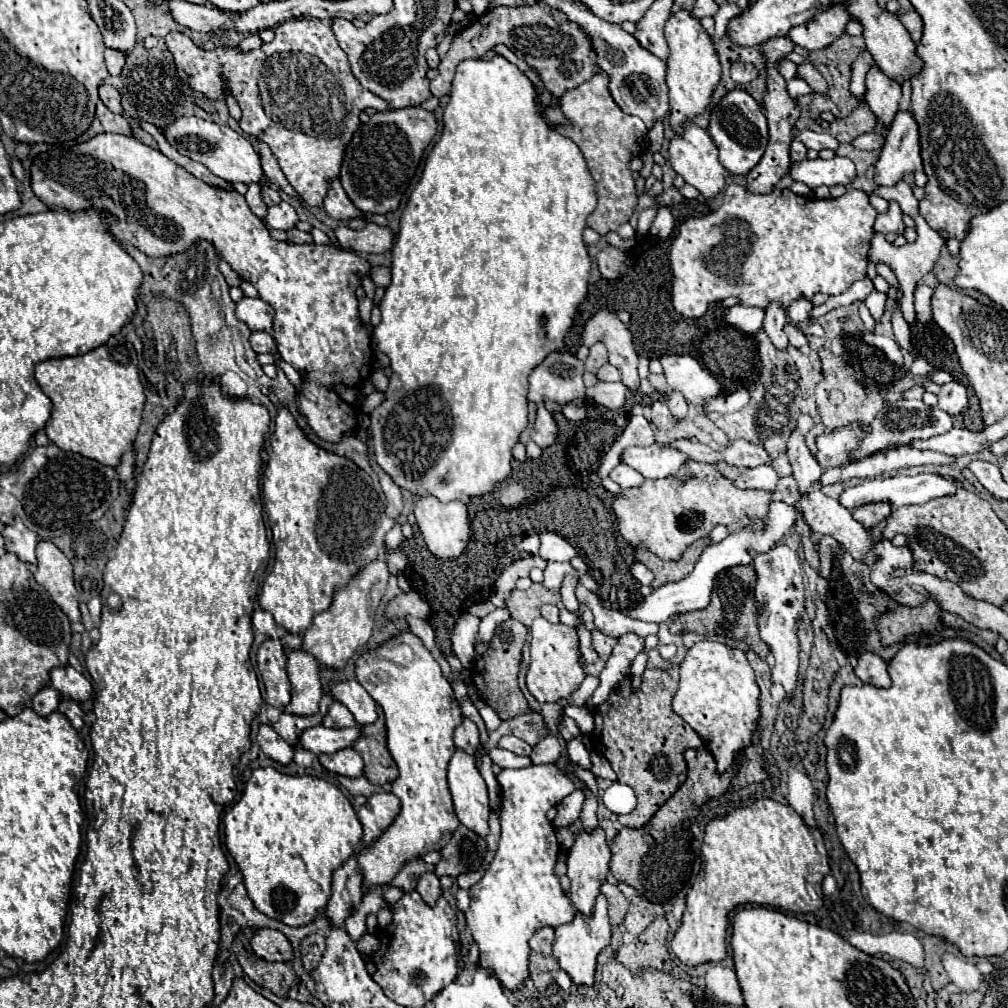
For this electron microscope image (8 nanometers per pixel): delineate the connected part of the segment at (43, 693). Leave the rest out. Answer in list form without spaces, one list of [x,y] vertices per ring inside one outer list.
[[[53,686],[41,688],[33,698],[33,710],[41,716],[49,716],[51,712],[57,710],[57,706],[59,706],[59,694]]]

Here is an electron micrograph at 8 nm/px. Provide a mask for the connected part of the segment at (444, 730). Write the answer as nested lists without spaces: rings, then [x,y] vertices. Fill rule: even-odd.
[[[405,630],[383,642],[383,646],[361,654],[355,662],[355,674],[357,682],[383,708],[387,746],[399,768],[391,792],[401,800],[401,812],[381,838],[369,850],[359,854],[359,866],[369,890],[373,886],[389,884],[405,862],[445,846],[453,830],[457,830],[459,818],[453,814],[455,808],[447,786],[447,764],[455,750],[453,730],[461,724],[463,714],[439,662],[411,630]],[[379,654],[395,666],[393,674],[381,674],[377,670],[383,660]]]

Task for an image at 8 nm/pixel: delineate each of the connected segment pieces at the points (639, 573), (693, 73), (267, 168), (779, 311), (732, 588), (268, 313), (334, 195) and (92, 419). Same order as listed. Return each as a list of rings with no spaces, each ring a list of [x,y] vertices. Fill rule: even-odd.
[[[635,562],[635,564],[631,566],[631,574],[633,574],[635,580],[639,580],[639,582],[645,584],[645,586],[651,586],[651,582],[653,582],[653,572],[651,572],[647,566],[643,566],[641,562]]]
[[[681,8],[679,12],[671,14],[671,18],[667,20],[667,26],[665,26],[665,38],[667,38],[667,44],[669,44],[669,58],[667,58],[667,86],[669,86],[669,106],[671,106],[671,126],[673,130],[679,134],[685,126],[685,122],[697,114],[701,114],[705,110],[705,106],[709,104],[709,98],[715,90],[715,86],[719,84],[721,80],[721,62],[719,62],[719,56],[713,48],[713,40],[711,36],[703,30],[701,22],[685,8]]]
[[[259,142],[259,154],[261,154],[261,164],[263,164],[265,176],[267,176],[271,182],[275,182],[281,190],[285,190],[289,196],[293,196],[293,198],[299,200],[299,196],[295,194],[295,190],[293,190],[293,188],[289,186],[289,182],[285,180],[281,168],[279,168],[279,164],[277,164],[277,160],[273,158],[273,154],[271,154],[271,150],[269,150],[269,146],[265,146],[263,142]]]
[[[771,302],[765,308],[765,320],[763,320],[763,328],[769,334],[769,338],[773,340],[773,344],[777,348],[785,348],[789,344],[787,334],[783,332],[783,328],[789,324],[789,316],[787,316],[787,308],[783,308],[779,302]]]
[[[735,566],[729,570],[723,570],[717,578],[717,584],[713,588],[711,594],[711,604],[705,610],[695,610],[695,612],[687,612],[681,614],[671,626],[669,630],[673,634],[679,632],[687,632],[687,628],[691,632],[701,634],[701,630],[709,630],[711,634],[721,634],[721,636],[729,636],[729,638],[741,638],[757,656],[765,658],[769,648],[765,646],[765,642],[759,636],[759,626],[757,626],[757,618],[759,618],[759,604],[753,598],[753,588],[755,588],[755,580],[757,574],[753,570],[753,566]]]
[[[243,298],[235,306],[235,316],[251,330],[263,330],[263,332],[273,330],[273,308],[261,298]]]
[[[339,178],[329,180],[329,190],[327,190],[323,208],[327,210],[329,216],[339,218],[339,220],[351,220],[351,218],[359,218],[359,216],[363,216],[363,214],[353,206],[353,202],[349,202],[345,190],[341,188]]]
[[[113,336],[107,344],[87,354],[43,360],[35,366],[35,380],[53,402],[51,418],[45,426],[51,442],[107,466],[117,466],[121,454],[133,450],[145,394],[139,382],[135,348],[125,336]]]

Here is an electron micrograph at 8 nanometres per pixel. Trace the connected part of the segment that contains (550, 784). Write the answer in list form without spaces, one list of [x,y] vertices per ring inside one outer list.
[[[555,764],[501,770],[497,782],[501,784],[501,840],[485,876],[469,888],[471,906],[465,918],[473,930],[473,942],[479,948],[479,964],[487,966],[505,988],[517,990],[529,976],[527,958],[533,932],[541,926],[557,928],[571,922],[575,914],[553,872],[559,844],[555,840],[555,828],[545,816],[549,808],[555,808],[575,790],[575,784],[559,774]]]

